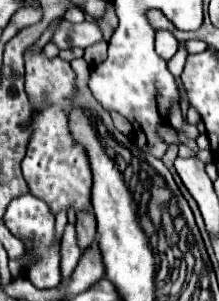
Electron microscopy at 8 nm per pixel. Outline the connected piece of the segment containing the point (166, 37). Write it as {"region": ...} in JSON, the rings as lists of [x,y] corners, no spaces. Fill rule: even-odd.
{"region":[[[158,30],[156,32],[156,52],[164,58],[164,60],[170,60],[176,52],[178,52],[178,46],[180,42],[174,38],[174,34],[168,30]]]}

